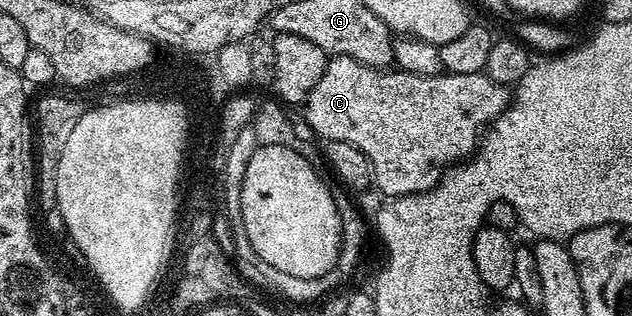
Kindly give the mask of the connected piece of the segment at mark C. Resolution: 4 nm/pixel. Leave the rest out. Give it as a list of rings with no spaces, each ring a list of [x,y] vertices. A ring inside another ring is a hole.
[[[331,56],[327,59],[325,72],[321,72],[321,80],[317,80],[317,84],[313,84],[313,90],[309,92],[309,96],[302,110],[304,109],[303,114],[307,117],[308,124],[311,125],[312,132],[310,131],[310,133],[316,139],[323,138],[322,141],[324,143],[348,142],[349,144],[353,144],[353,148],[365,152],[365,156],[371,165],[371,177],[373,179],[374,189],[376,191],[379,189],[381,193],[387,194],[383,196],[393,199],[400,198],[401,196],[409,196],[410,194],[424,194],[426,190],[433,189],[439,183],[444,170],[470,158],[475,153],[485,128],[490,126],[496,118],[502,116],[504,110],[511,105],[512,97],[512,91],[508,87],[497,84],[493,79],[487,77],[486,73],[449,74],[444,72],[434,74],[433,76],[413,76],[409,72],[398,68],[366,66],[349,56]]]

